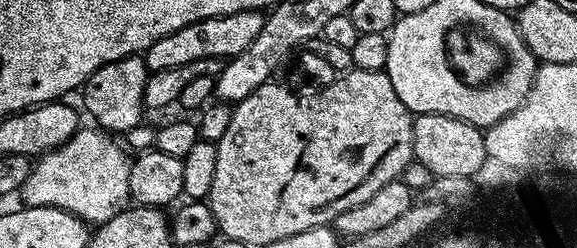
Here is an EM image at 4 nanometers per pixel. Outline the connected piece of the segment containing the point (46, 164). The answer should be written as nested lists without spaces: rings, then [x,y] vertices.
[[[70,149],[49,151],[31,165],[28,180],[20,191],[20,198],[23,198],[26,206],[60,208],[67,210],[69,214],[75,214],[87,224],[101,224],[112,220],[112,216],[131,205],[128,176],[134,158],[129,149]]]

